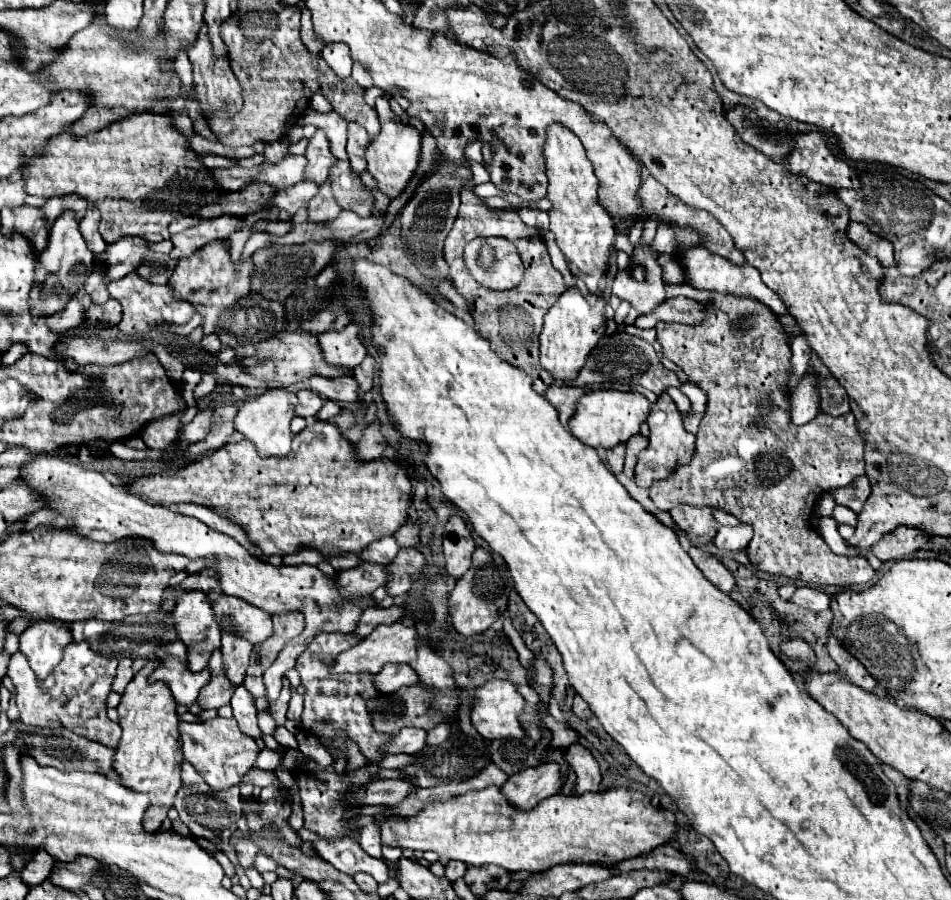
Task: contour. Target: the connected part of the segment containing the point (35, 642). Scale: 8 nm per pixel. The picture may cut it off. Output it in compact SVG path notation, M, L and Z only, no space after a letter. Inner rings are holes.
M38 620L20 634L20 652L28 658L38 680L44 680L60 662L64 646L72 640L70 632L52 620Z

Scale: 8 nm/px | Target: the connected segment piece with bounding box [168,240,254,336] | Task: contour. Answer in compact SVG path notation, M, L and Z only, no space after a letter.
M216 240L216 242L210 242L210 246L204 246L202 250L194 252L192 256L178 260L174 274L170 276L168 286L174 290L174 298L192 302L196 312L202 316L200 326L202 326L204 334L208 336L214 332L220 314L226 308L234 306L238 302L238 298L242 298L242 294L248 296L246 286L250 286L250 274L252 272L254 272L252 258L232 262L230 252L224 250L224 244L220 240Z

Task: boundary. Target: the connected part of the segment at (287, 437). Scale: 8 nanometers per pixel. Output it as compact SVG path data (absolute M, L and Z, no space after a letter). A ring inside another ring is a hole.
M268 390L256 398L246 398L242 406L238 408L238 414L234 418L234 428L236 432L244 434L246 440L250 440L258 454L262 458L280 458L290 454L290 442L292 442L292 432L290 432L290 420L294 418L294 408L296 408L296 394L288 390Z

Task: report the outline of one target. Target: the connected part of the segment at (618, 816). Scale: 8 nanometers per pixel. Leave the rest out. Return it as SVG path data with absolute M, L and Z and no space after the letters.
M496 786L466 792L460 796L454 796L446 802L432 802L426 804L418 814L406 816L400 820L386 818L380 826L380 840L384 846L390 848L408 848L408 850L420 850L420 852L436 852L450 860L460 860L466 866L502 866L510 872L544 872L558 864L616 864L620 860L636 858L642 854L648 854L656 846L666 844L674 838L676 822L674 814L670 810L654 808L650 798L642 792L626 790L626 788L610 788L596 794L554 794L540 802L530 812L520 812L506 804L504 796Z

